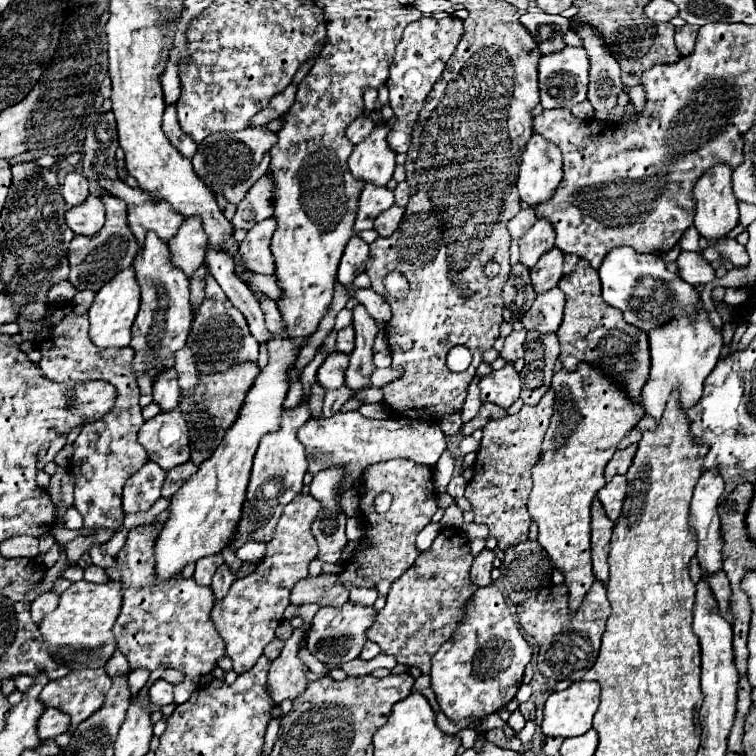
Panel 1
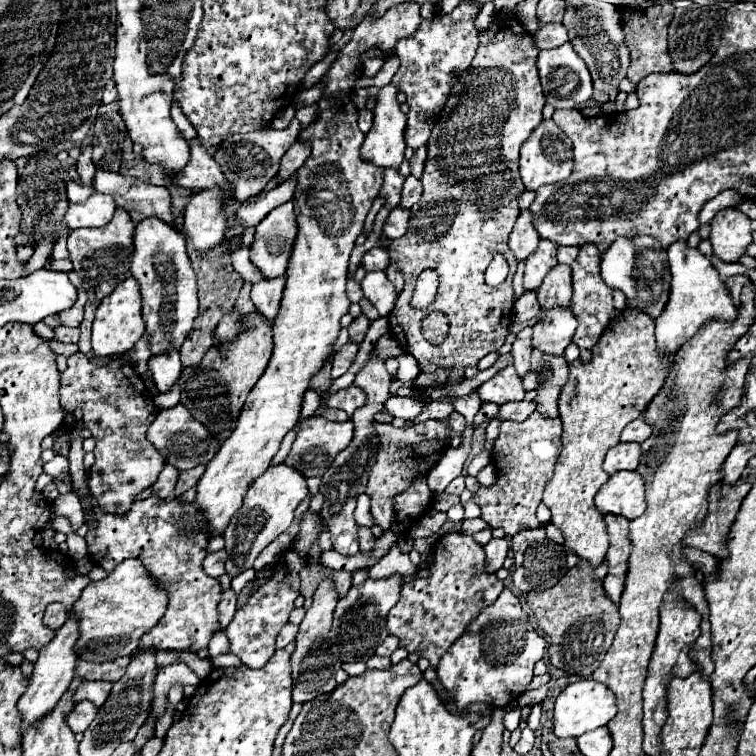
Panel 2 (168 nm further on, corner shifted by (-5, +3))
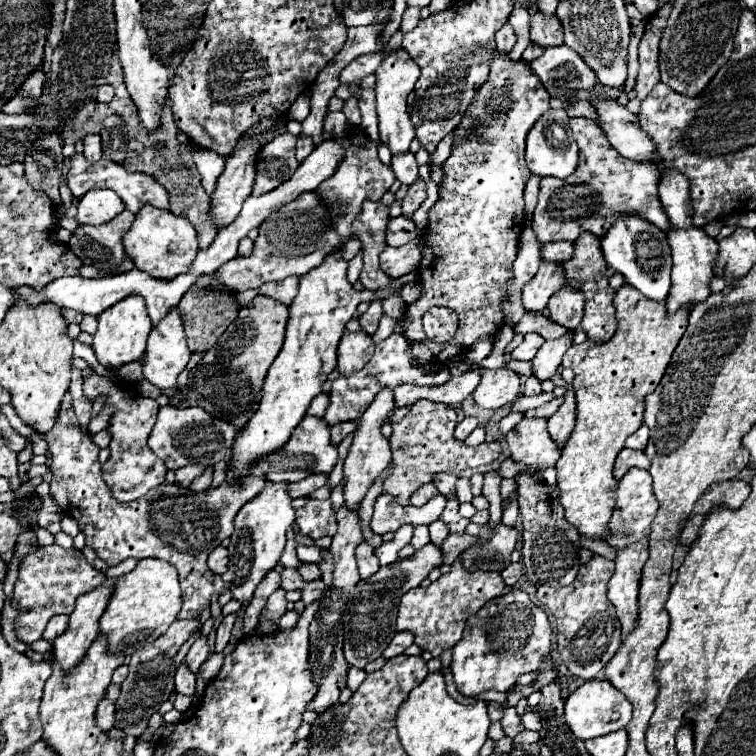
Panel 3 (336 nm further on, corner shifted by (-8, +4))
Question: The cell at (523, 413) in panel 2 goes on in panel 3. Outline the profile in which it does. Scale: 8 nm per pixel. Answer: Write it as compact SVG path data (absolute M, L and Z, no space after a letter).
M554 398L554 400L550 400L548 404L544 404L540 408L526 410L524 418L548 418L548 416L552 416L558 410L558 404L562 404L562 398Z

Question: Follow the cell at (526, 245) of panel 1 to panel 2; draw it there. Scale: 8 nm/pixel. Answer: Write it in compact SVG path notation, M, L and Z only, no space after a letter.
M541 241L537 251L525 261L525 291L537 291L543 277L557 265L557 245Z

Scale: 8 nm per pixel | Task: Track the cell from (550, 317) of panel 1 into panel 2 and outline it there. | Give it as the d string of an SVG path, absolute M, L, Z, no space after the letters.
M543 309L543 321L533 327L533 349L547 355L563 355L577 329L577 319L571 309Z

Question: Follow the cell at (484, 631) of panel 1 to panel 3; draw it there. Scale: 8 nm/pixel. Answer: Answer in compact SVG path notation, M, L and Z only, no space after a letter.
M512 590L490 600L468 622L462 640L452 648L452 676L460 694L478 696L484 690L508 692L522 674L534 672L550 654L552 628L548 616L526 592Z

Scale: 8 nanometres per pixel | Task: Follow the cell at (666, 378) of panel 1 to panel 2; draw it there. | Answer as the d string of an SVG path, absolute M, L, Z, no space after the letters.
M677 241L667 249L669 269L671 269L671 293L663 313L655 319L655 337L661 353L673 357L681 345L691 341L699 327L709 319L733 321L737 317L737 307L729 295L725 281L721 281L713 263L693 247L687 247L687 241Z

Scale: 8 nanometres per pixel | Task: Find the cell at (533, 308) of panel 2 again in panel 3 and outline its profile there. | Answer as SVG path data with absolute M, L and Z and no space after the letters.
M524 312L522 320L514 326L516 334L528 334L528 332L538 332L540 336L544 336L546 340L550 338L558 338L562 336L562 332L566 332L564 326L558 326L554 322L550 322L550 318L546 318L544 314L536 314L536 312Z

